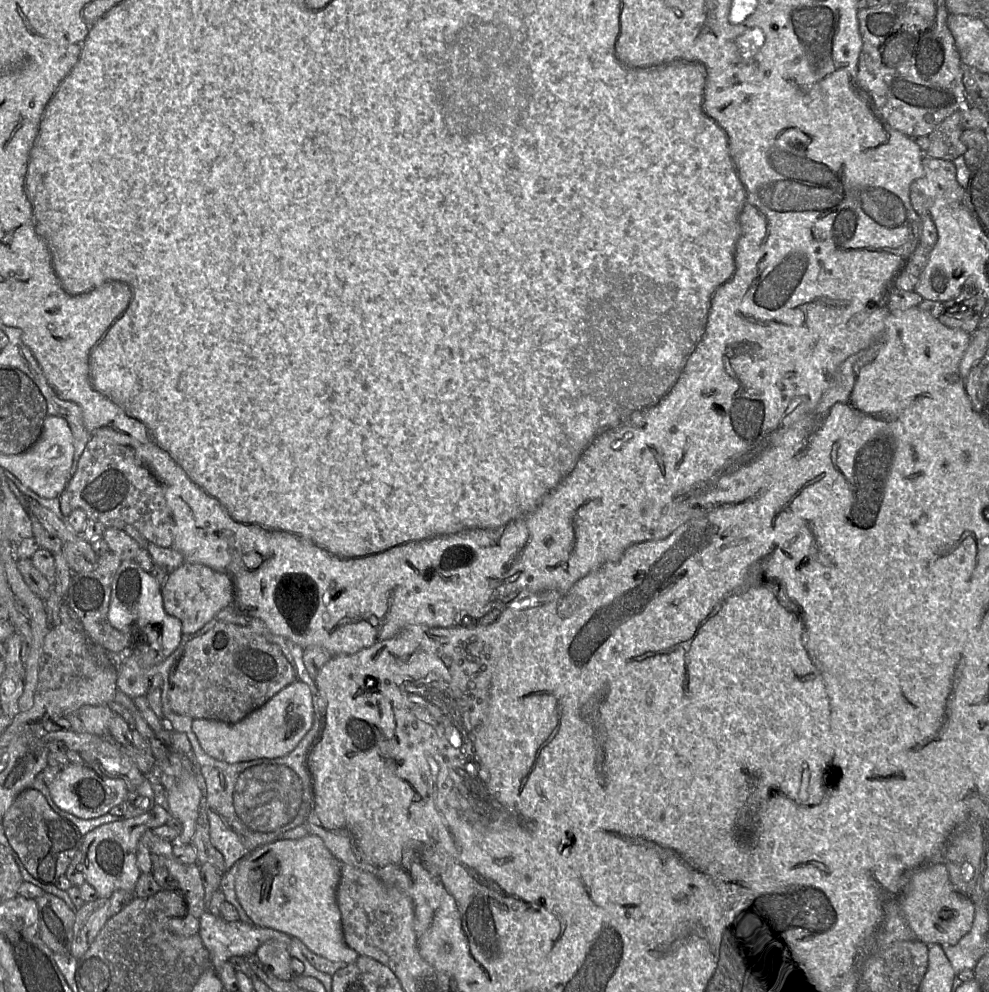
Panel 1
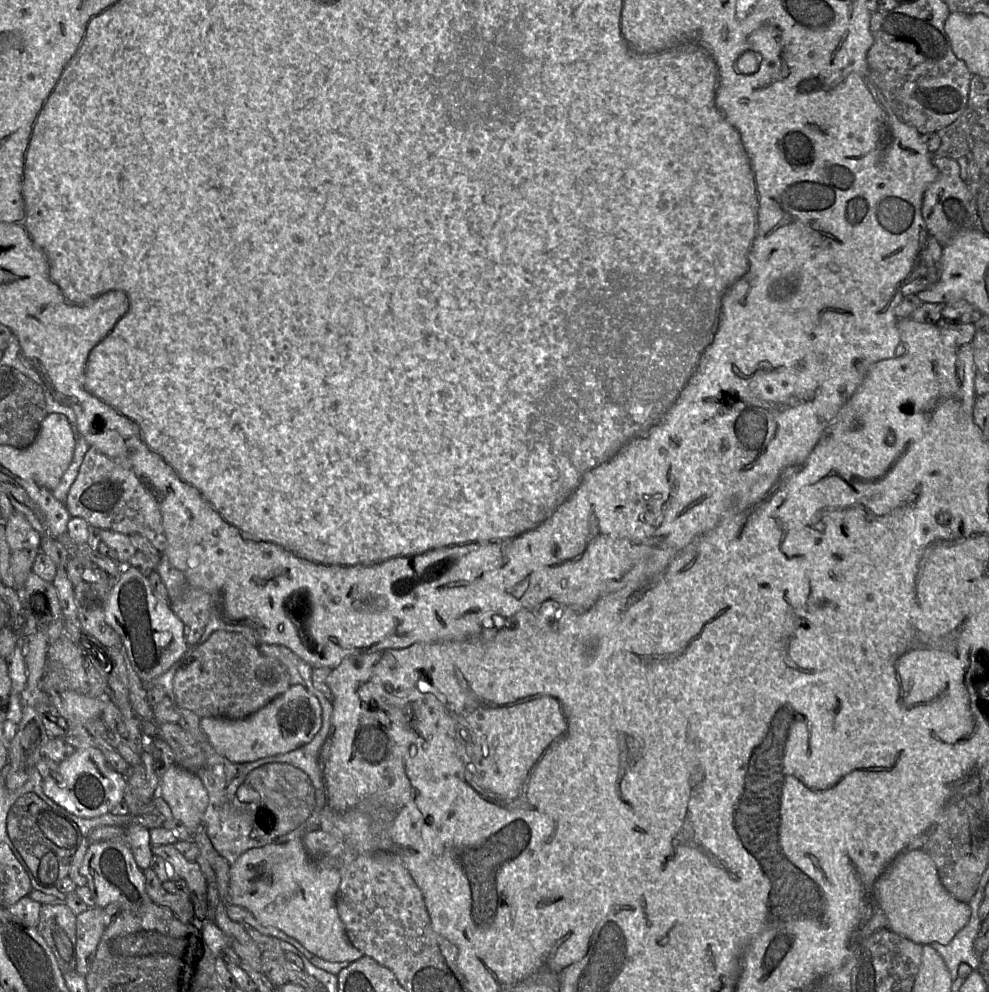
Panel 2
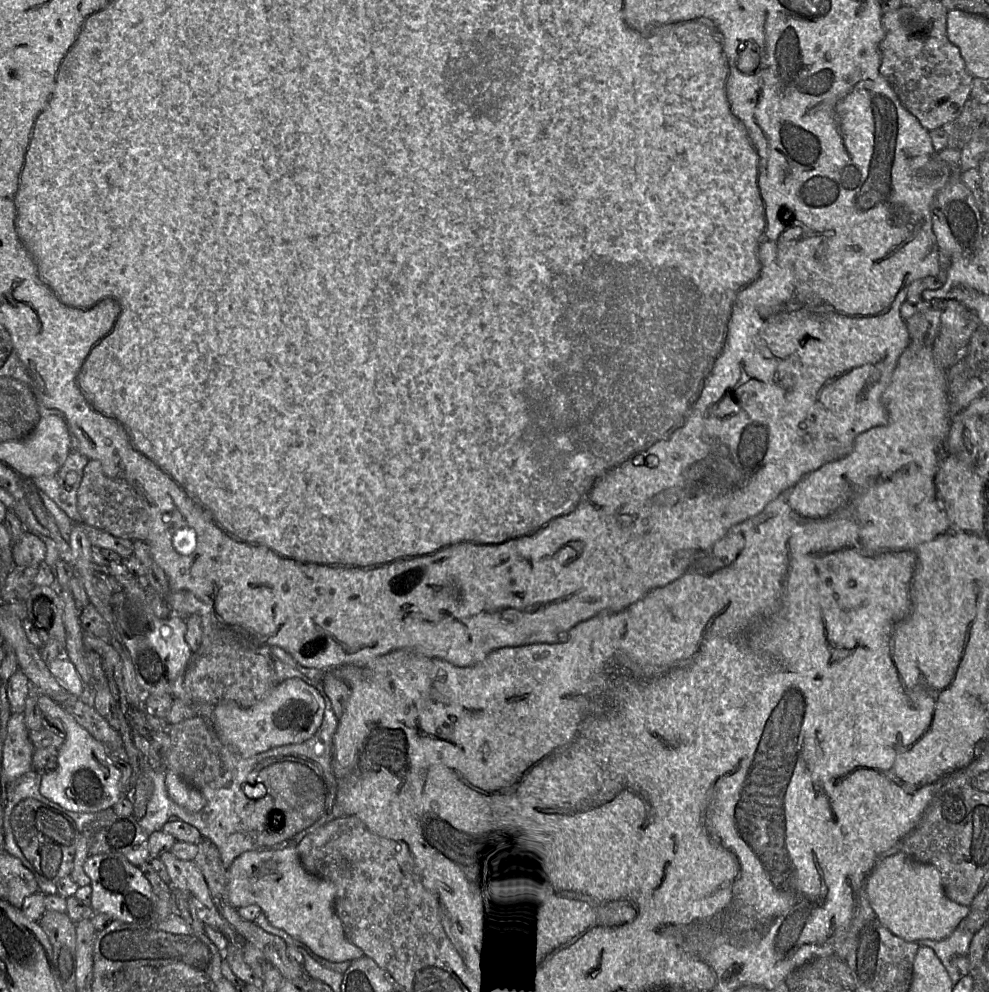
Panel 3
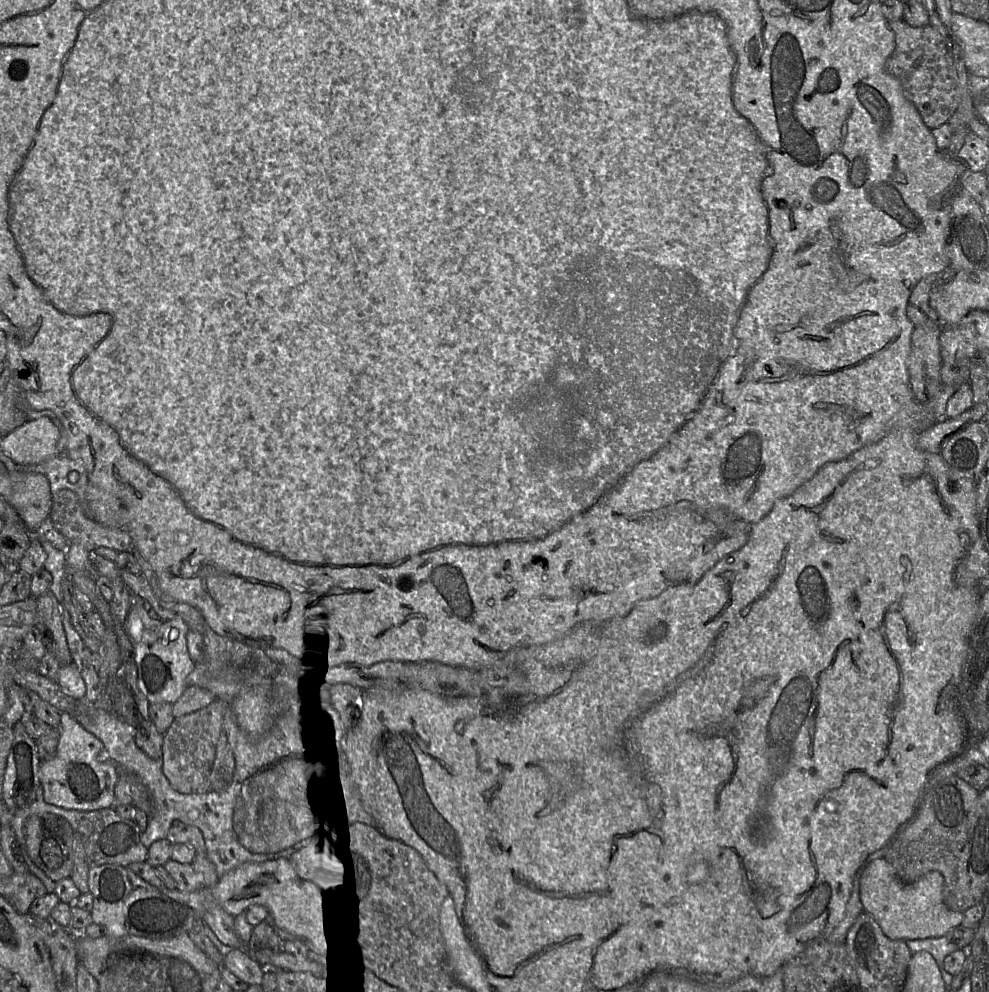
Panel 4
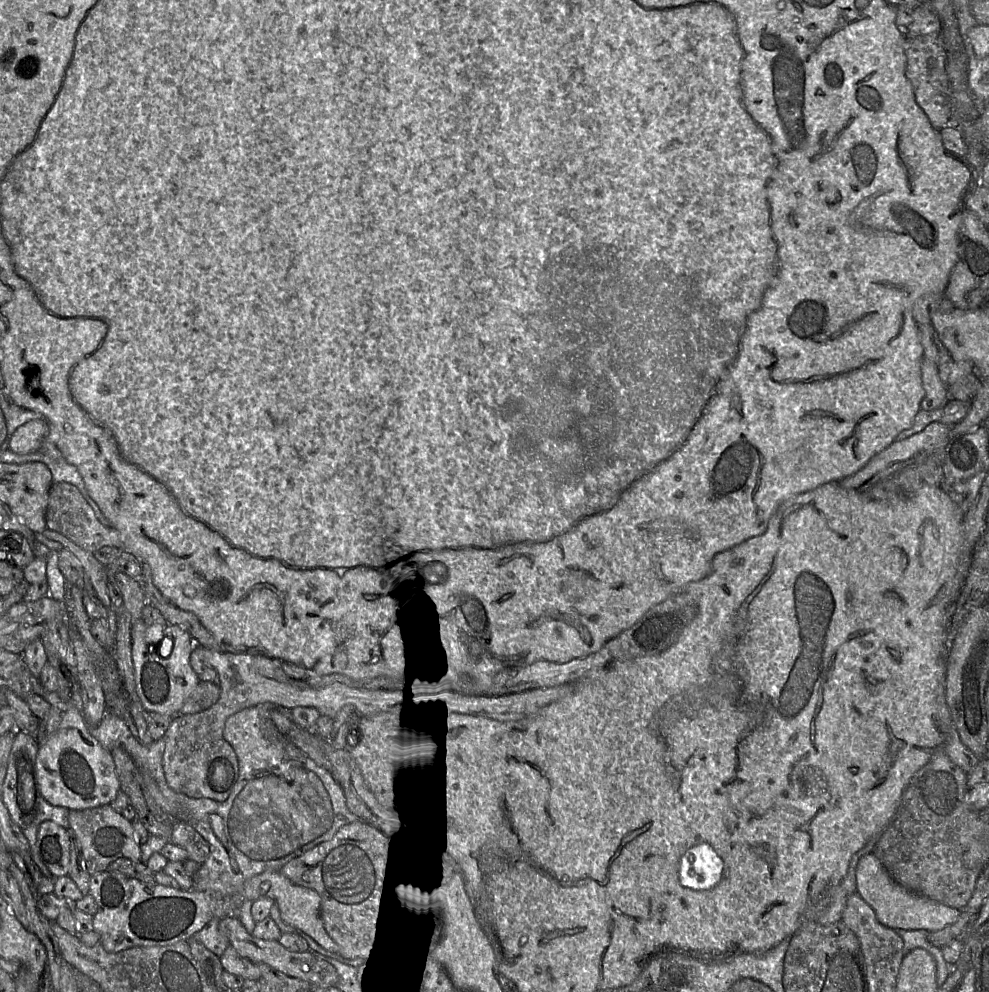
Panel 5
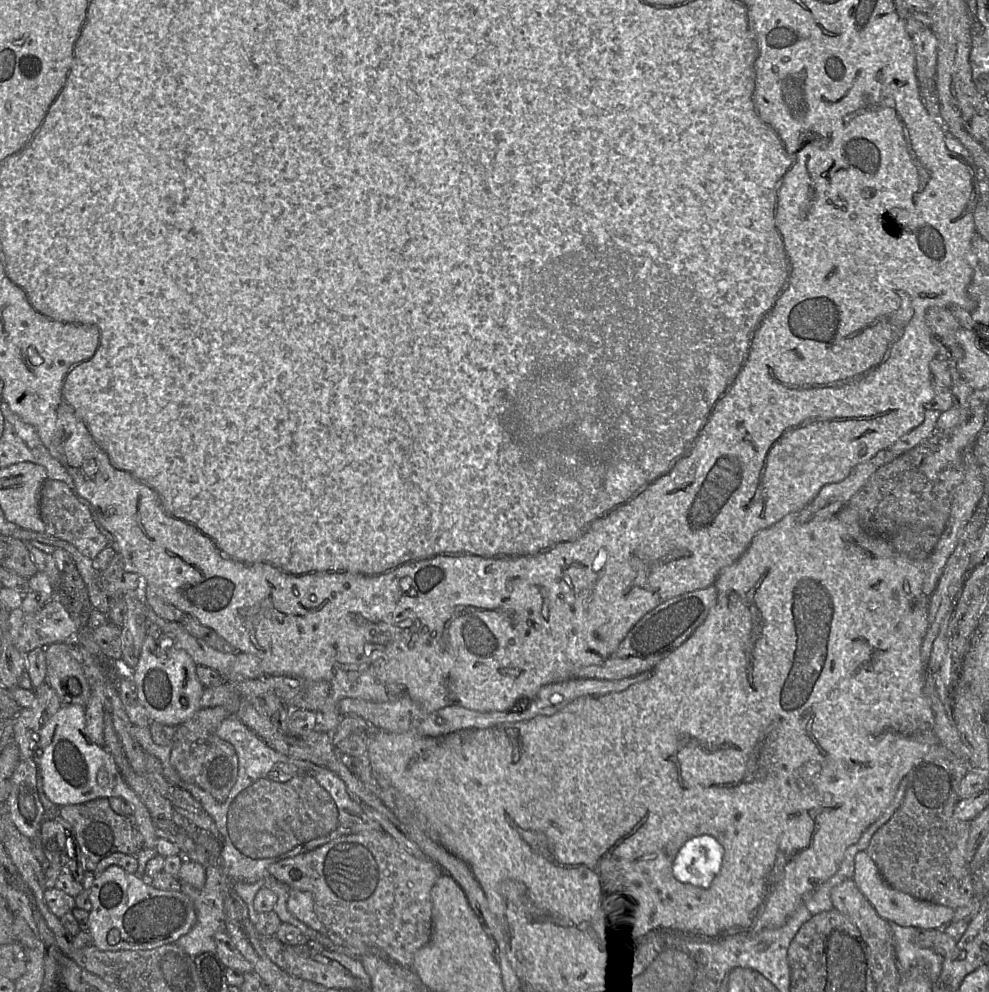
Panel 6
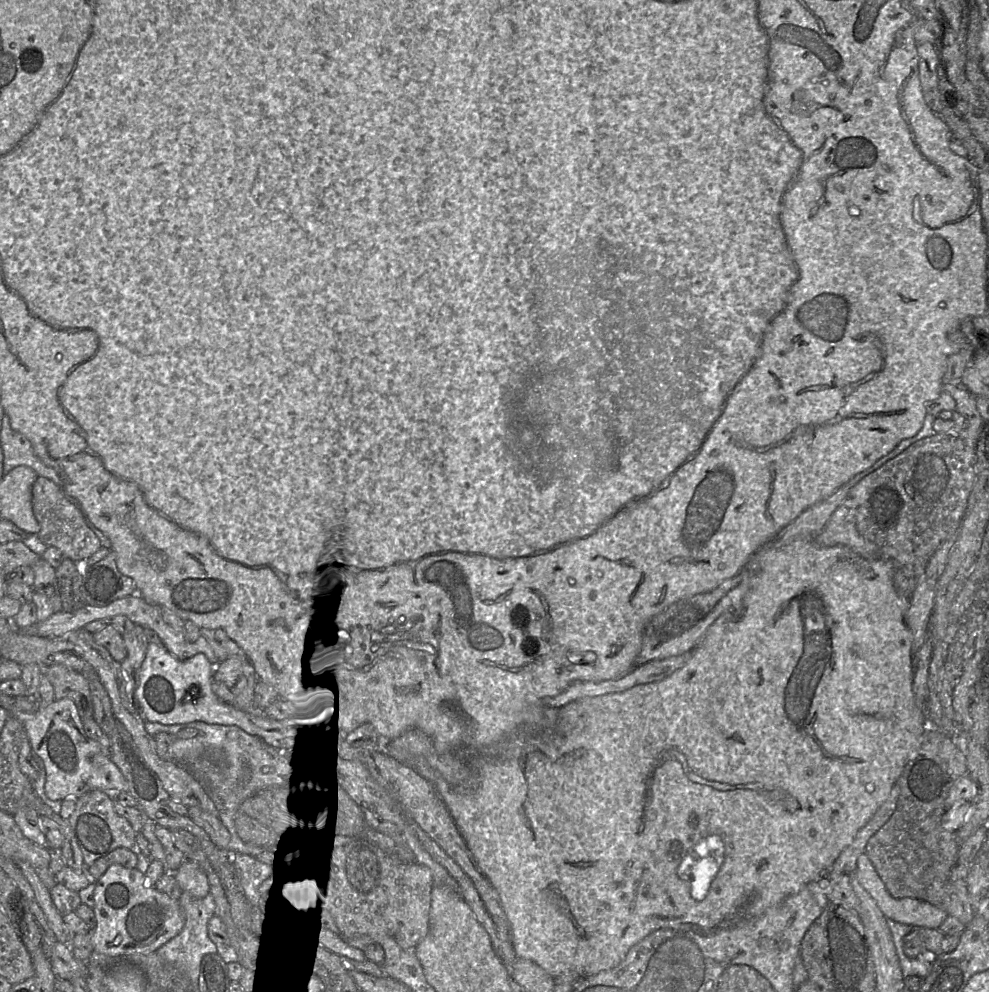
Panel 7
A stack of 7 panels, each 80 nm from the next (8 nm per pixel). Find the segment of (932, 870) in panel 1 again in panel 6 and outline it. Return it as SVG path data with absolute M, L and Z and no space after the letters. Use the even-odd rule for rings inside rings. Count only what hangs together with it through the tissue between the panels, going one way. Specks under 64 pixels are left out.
M866 851L858 852L855 856L855 871L852 879L878 915L888 922L927 930L941 929L952 922L955 909L918 899L893 888L884 880L876 863Z

